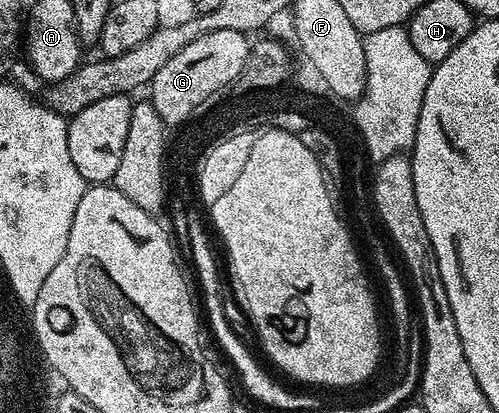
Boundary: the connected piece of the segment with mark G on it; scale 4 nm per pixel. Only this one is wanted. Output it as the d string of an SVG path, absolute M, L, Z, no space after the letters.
M233 30L206 32L206 36L198 36L194 44L186 44L174 60L166 60L162 68L151 80L150 100L154 108L158 108L158 116L162 116L165 125L172 126L174 121L184 118L192 106L196 106L204 95L210 94L217 86L224 85L228 78L240 68L244 60L244 41L249 35Z

